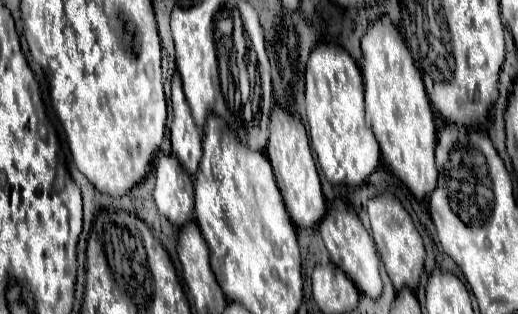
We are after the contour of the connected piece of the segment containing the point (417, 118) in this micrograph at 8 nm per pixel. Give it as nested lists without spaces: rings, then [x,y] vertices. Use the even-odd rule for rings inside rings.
[[[388,17],[374,21],[362,37],[362,75],[366,89],[366,125],[374,131],[380,153],[390,171],[410,189],[416,199],[426,199],[436,189],[438,169],[434,161],[436,123],[412,55]]]

